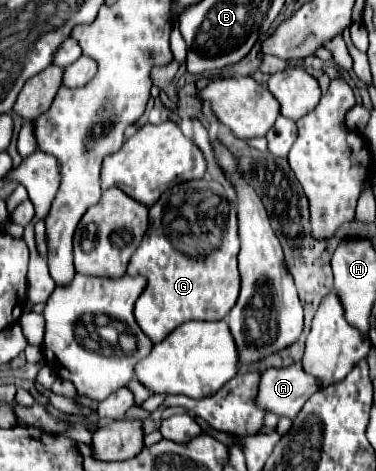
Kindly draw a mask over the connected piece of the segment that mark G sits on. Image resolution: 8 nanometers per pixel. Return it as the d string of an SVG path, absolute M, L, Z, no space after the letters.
M209 179L187 181L165 191L159 201L149 211L149 231L143 237L143 243L133 253L129 261L129 275L143 275L147 287L135 303L135 319L143 333L161 343L175 327L185 321L205 321L205 319L223 319L239 297L239 235L237 235L237 209L231 199L215 191L215 183Z

